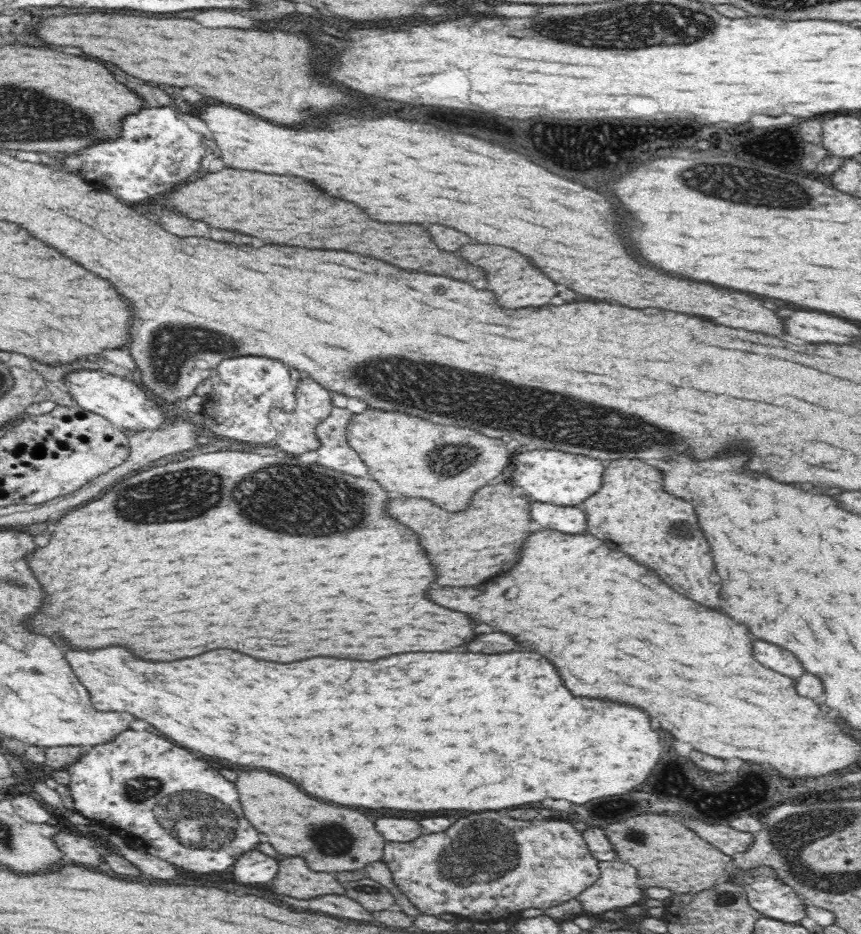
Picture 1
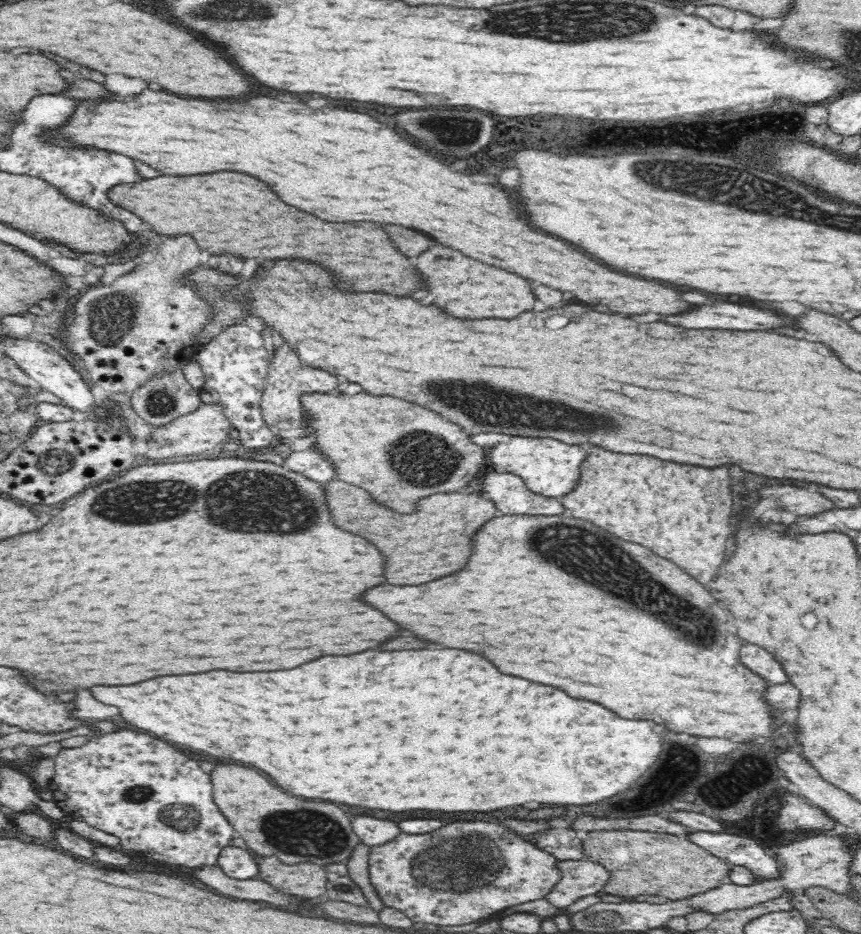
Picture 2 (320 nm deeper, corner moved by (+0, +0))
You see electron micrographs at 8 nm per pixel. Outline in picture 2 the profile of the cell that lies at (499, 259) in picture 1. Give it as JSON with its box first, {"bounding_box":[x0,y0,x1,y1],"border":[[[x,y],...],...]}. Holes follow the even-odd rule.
{"bounding_box":[414,245,534,320],"border":[[[446,245],[432,246],[430,250],[422,252],[414,260],[416,260],[414,266],[420,270],[420,274],[426,280],[428,292],[434,294],[434,304],[454,318],[470,318],[470,320],[472,318],[478,318],[478,320],[480,318],[506,318],[506,320],[510,320],[510,318],[516,318],[520,312],[530,310],[534,304],[534,294],[530,292],[530,284],[524,278],[510,274],[506,270],[494,268],[494,266],[486,266],[475,258],[468,258],[456,250],[450,250],[450,247]]]}

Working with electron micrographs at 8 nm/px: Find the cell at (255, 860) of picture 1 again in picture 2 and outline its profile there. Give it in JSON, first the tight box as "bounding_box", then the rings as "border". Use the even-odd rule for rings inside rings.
{"bounding_box":[218,846,258,880],"border":[[[226,846],[222,848],[222,852],[218,854],[218,866],[230,876],[230,878],[238,878],[238,880],[246,880],[246,878],[254,878],[258,874],[258,864],[254,860],[254,856],[242,848],[236,846]]]}

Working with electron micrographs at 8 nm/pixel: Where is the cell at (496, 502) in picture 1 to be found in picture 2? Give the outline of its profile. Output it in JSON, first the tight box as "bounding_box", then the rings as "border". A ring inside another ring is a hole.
{"bounding_box":[326,482,499,586],"border":[[[330,482],[326,484],[326,490],[328,508],[332,502],[330,514],[334,524],[370,540],[384,556],[386,582],[396,586],[418,586],[460,570],[470,558],[470,538],[474,532],[486,520],[499,515],[494,503],[481,493],[469,495],[463,491],[454,491],[452,494],[434,494],[414,504],[414,514],[398,514],[374,504],[358,486],[354,490],[350,484]]]}

